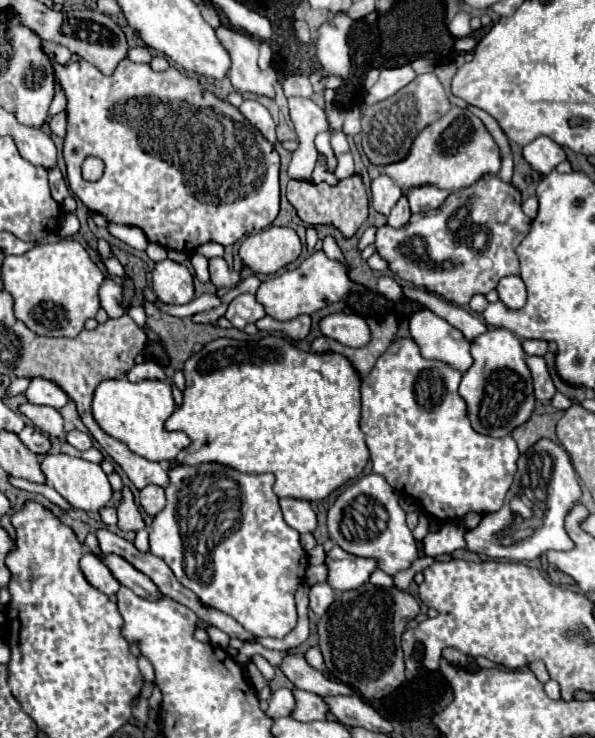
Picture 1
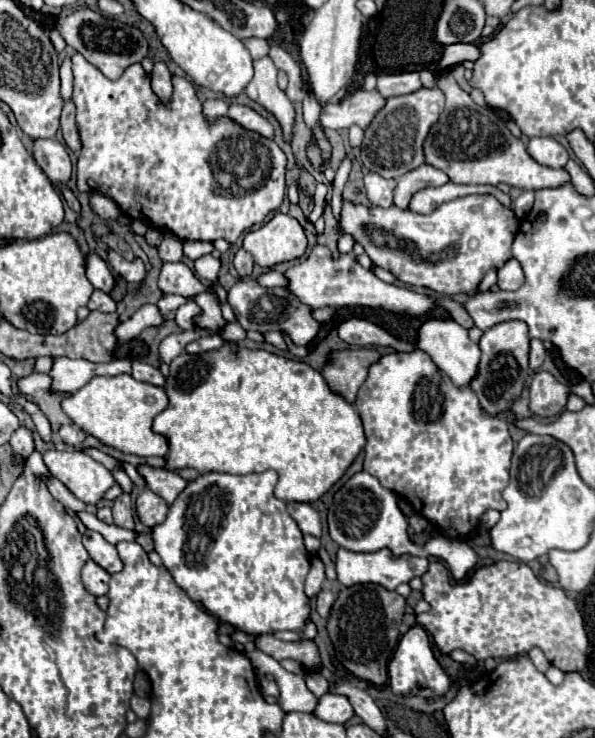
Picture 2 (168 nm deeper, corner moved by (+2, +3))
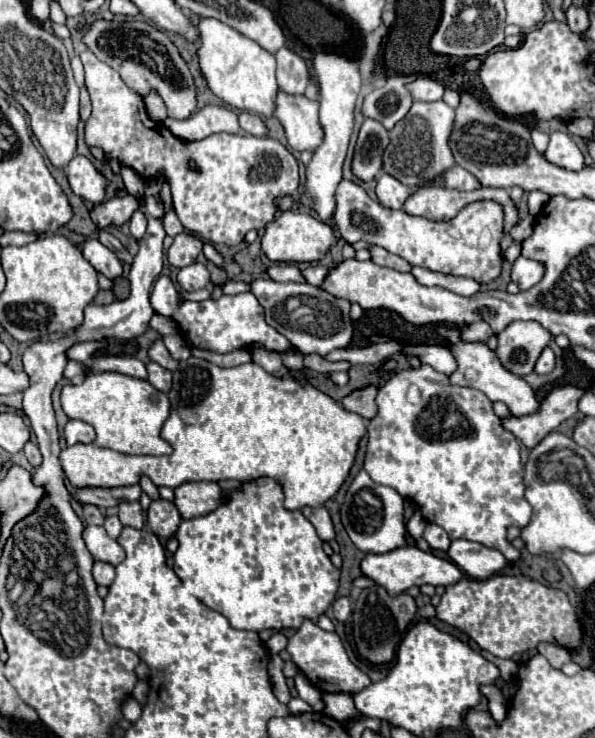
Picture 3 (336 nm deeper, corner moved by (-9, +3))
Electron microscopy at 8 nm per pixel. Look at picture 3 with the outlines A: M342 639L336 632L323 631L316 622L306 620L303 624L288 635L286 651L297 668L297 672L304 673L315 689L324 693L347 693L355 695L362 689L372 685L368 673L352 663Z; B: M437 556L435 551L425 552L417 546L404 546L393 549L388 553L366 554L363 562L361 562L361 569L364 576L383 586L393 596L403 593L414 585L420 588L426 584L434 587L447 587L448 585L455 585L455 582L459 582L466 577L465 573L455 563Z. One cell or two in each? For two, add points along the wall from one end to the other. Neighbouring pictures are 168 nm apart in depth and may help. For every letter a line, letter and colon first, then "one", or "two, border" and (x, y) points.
A: one
B: one

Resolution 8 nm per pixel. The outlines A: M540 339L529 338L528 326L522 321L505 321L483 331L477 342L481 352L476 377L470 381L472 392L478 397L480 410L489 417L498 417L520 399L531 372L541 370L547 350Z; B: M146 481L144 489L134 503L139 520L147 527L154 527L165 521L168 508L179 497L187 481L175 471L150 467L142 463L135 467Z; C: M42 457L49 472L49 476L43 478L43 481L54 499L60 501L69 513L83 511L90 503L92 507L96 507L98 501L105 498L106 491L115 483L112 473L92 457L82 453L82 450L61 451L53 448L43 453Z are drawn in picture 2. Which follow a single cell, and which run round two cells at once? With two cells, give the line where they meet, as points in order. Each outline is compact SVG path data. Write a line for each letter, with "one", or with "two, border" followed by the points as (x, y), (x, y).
A: two, border (530, 338), (528, 343), (528, 364), (531, 371)
B: two, border (145, 488), (147, 487), (155, 492), (168, 506)
C: two, border (49, 474), (55, 476), (86, 506)

